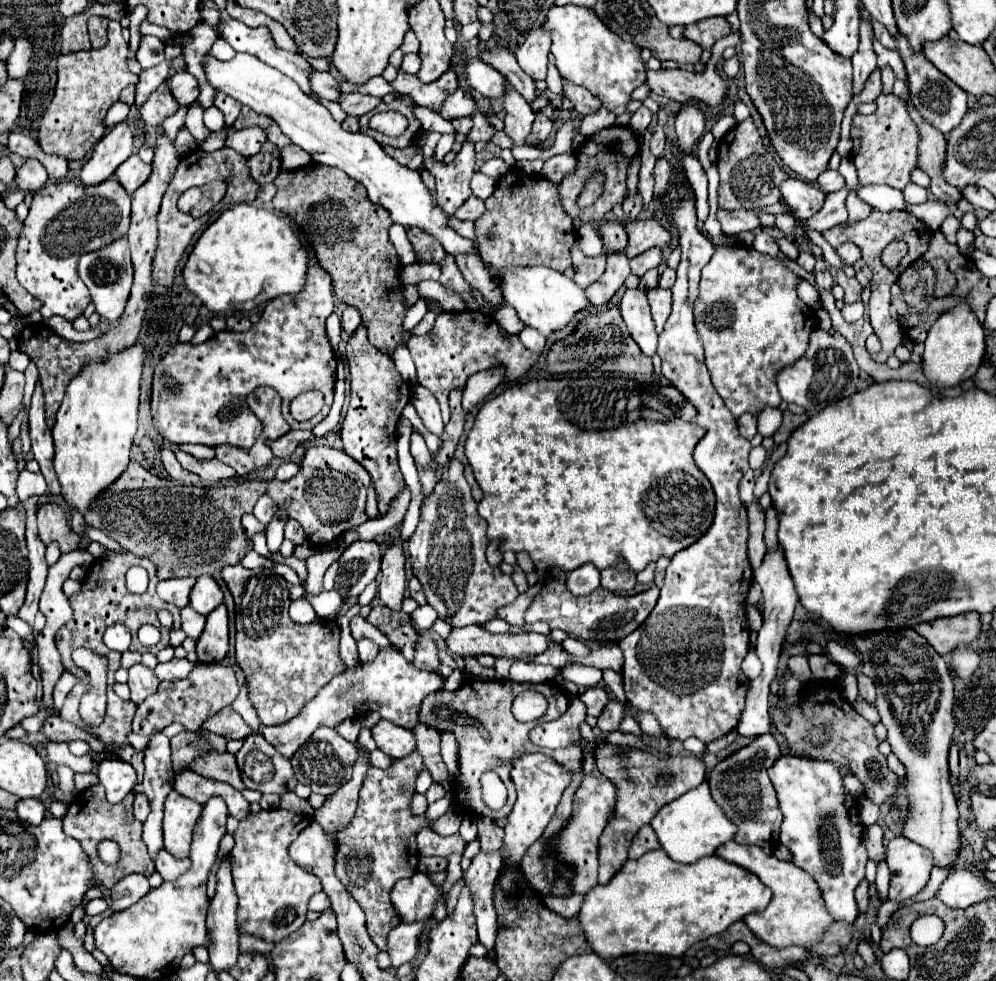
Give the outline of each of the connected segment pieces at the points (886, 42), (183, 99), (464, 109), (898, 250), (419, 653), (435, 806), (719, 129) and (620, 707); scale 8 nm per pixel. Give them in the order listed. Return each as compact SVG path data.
M875 21L873 29L875 29L875 39L877 39L883 47L887 47L887 49L895 49L895 47L897 47L897 41L891 37L891 33L889 33L881 23Z
M177 71L175 75L167 77L167 85L179 105L191 105L199 97L197 79L189 71Z
M457 89L453 95L449 95L445 99L445 105L439 111L439 115L445 119L453 119L453 117L473 115L475 109L477 109L477 101L473 99L473 95L465 89Z
M895 241L895 243L891 243L891 245L887 245L887 247L883 249L883 253L881 253L881 263L883 263L887 269L895 271L897 265L899 265L899 261L901 261L905 255L907 255L907 245L903 245L903 241Z
M421 633L421 639L415 643L415 657L413 657L411 665L419 671L437 671L441 667L437 653L439 653L439 647L431 639L431 635Z
M439 799L439 801L435 801L435 803L431 803L429 807L427 807L427 811L425 811L425 819L429 821L429 823L433 823L433 821L437 821L447 809L451 807L451 799Z
M719 115L717 117L717 121L713 123L713 127L711 127L711 131L713 131L713 135L715 135L715 139L721 139L731 127L735 127L735 117L733 115Z
M611 699L607 703L607 707L603 709L603 713L599 715L597 719L597 727L603 731L603 733L611 733L611 731L617 731L621 719L625 715L625 705L617 699Z

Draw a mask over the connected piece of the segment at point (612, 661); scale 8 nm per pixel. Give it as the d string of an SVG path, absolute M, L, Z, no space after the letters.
M615 645L613 649L611 647L605 647L599 651L591 651L587 657L577 657L577 655L569 655L571 663L577 663L577 665L591 665L591 667L599 667L599 669L613 669L613 671L621 671L623 667L623 653L619 649L619 645Z

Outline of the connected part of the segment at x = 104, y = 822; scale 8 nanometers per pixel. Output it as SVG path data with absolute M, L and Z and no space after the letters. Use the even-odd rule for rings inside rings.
M93 785L73 797L73 801L69 803L67 813L63 817L63 831L81 843L81 847L87 853L89 863L95 871L95 885L99 885L99 887L113 889L113 885L117 885L129 873L141 873L141 875L149 877L155 871L155 863L151 861L147 847L143 845L143 839L141 839L143 823L133 817L133 799L135 799L135 793L131 791L121 803L111 805L105 799L103 785ZM101 839L113 839L119 843L121 859L115 865L105 865L97 857L97 843Z

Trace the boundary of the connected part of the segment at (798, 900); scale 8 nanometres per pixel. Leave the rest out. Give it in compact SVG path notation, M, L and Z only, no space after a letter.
M727 841L727 843L719 845L715 855L719 855L719 859L723 859L727 863L735 863L735 865L751 871L753 875L757 875L761 879L763 885L767 885L773 891L771 903L767 905L765 911L751 913L751 915L743 917L745 925L763 943L767 943L775 949L785 949L789 945L801 945L801 947L809 949L823 937L825 929L833 923L831 915L825 909L823 897L821 897L821 891L819 891L815 879L809 873L805 873L803 869L799 869L797 865L779 861L777 857L767 855L761 847L739 845L735 841Z

